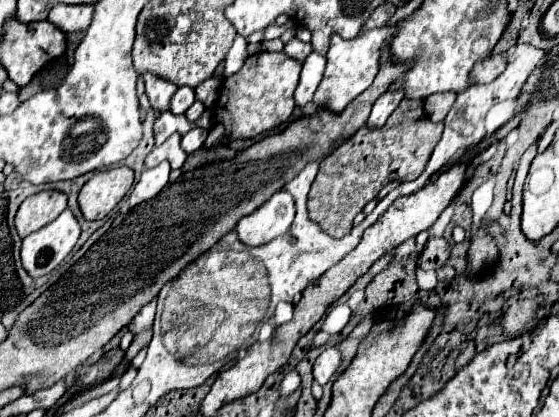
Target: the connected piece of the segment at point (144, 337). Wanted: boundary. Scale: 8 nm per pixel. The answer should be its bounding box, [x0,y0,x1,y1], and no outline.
[126,330,152,362]

